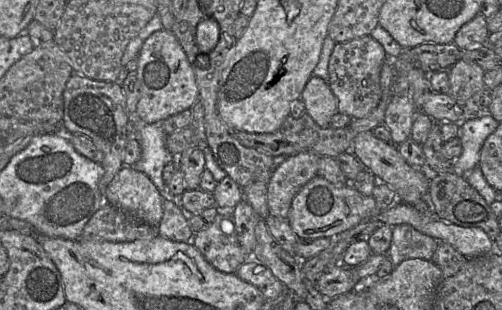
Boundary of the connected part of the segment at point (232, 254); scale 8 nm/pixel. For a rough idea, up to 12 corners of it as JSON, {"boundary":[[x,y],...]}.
{"boundary":[[218,213],[191,243],[214,268],[246,261],[231,214]]}

